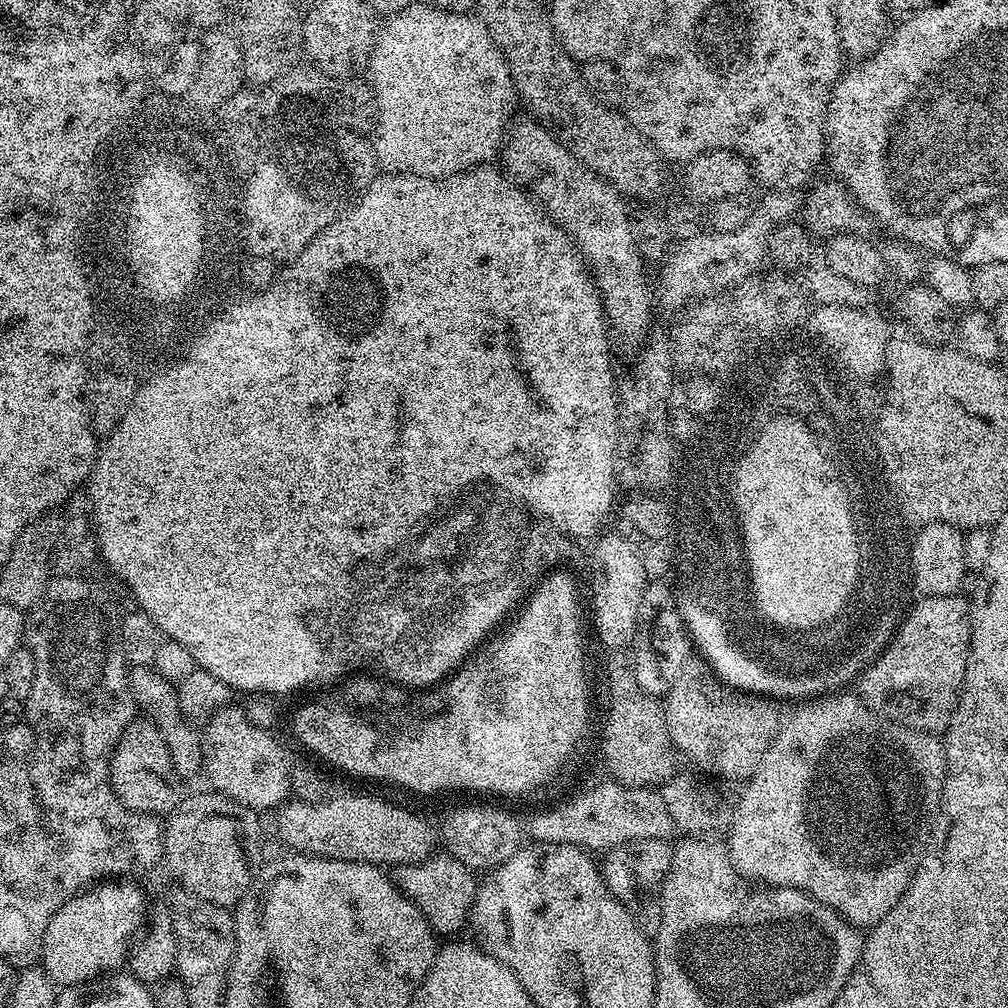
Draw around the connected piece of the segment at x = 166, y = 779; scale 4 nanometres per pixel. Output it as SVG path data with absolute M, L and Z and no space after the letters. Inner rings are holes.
M143 718L133 720L130 726L126 726L122 738L118 738L108 778L112 781L114 794L132 812L163 817L172 812L182 799L182 777L174 770L174 762L170 762L166 742L162 742L162 734L154 730L152 723Z

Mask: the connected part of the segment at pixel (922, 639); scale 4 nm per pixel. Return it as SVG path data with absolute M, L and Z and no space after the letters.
M953 594L917 599L904 617L903 624L888 641L887 648L864 668L858 681L859 695L868 707L888 720L904 724L907 728L917 728L919 732L947 733L948 723L954 718L954 710L960 701L960 691L966 678L971 637L972 609L965 597Z

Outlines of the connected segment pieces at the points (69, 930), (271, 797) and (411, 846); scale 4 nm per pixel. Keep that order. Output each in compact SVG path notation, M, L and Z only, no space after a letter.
M128 878L97 882L52 915L44 931L42 967L57 986L82 984L101 974L115 973L125 963L130 941L146 920L144 892L132 882Z
M225 706L219 708L213 716L209 716L202 728L204 741L204 767L203 775L208 775L208 780L213 789L228 796L242 806L252 808L255 812L267 813L267 808L279 809L289 799L292 786L292 773L290 760L284 757L284 748L272 737L273 733L266 729L259 729L246 718L243 707Z
M336 796L325 799L319 804L305 800L289 799L279 809L280 825L276 832L289 844L289 849L310 856L324 856L327 860L360 860L363 864L377 866L399 866L402 864L417 864L433 855L437 847L438 836L432 828L416 812L408 808L399 808L388 800L379 800L376 796Z

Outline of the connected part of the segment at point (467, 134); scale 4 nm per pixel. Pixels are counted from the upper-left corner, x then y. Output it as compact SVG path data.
M414 2L410 6L406 6L406 10L398 10L398 14L387 17L379 25L366 76L372 81L374 94L378 98L378 122L370 143L376 151L377 165L385 173L397 172L403 176L421 176L431 180L440 180L443 176L453 176L471 168L487 165L489 162L495 161L492 160L495 156L497 159L501 155L506 133L517 115L515 112L516 108L518 109L518 97L514 82L510 78L510 66L506 66L506 58L502 54L502 50L494 42L494 38L490 38L490 30L486 30L484 21L479 16L466 12L440 10L434 6L426 6L422 2Z

